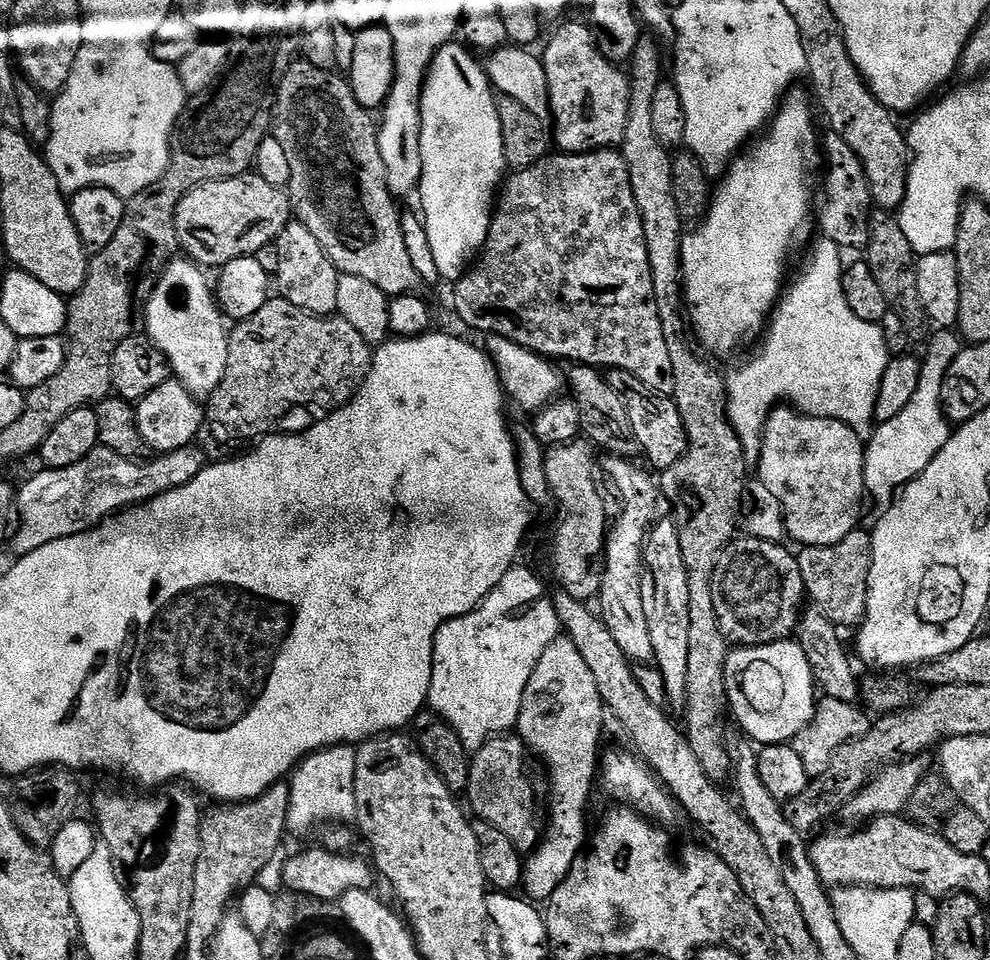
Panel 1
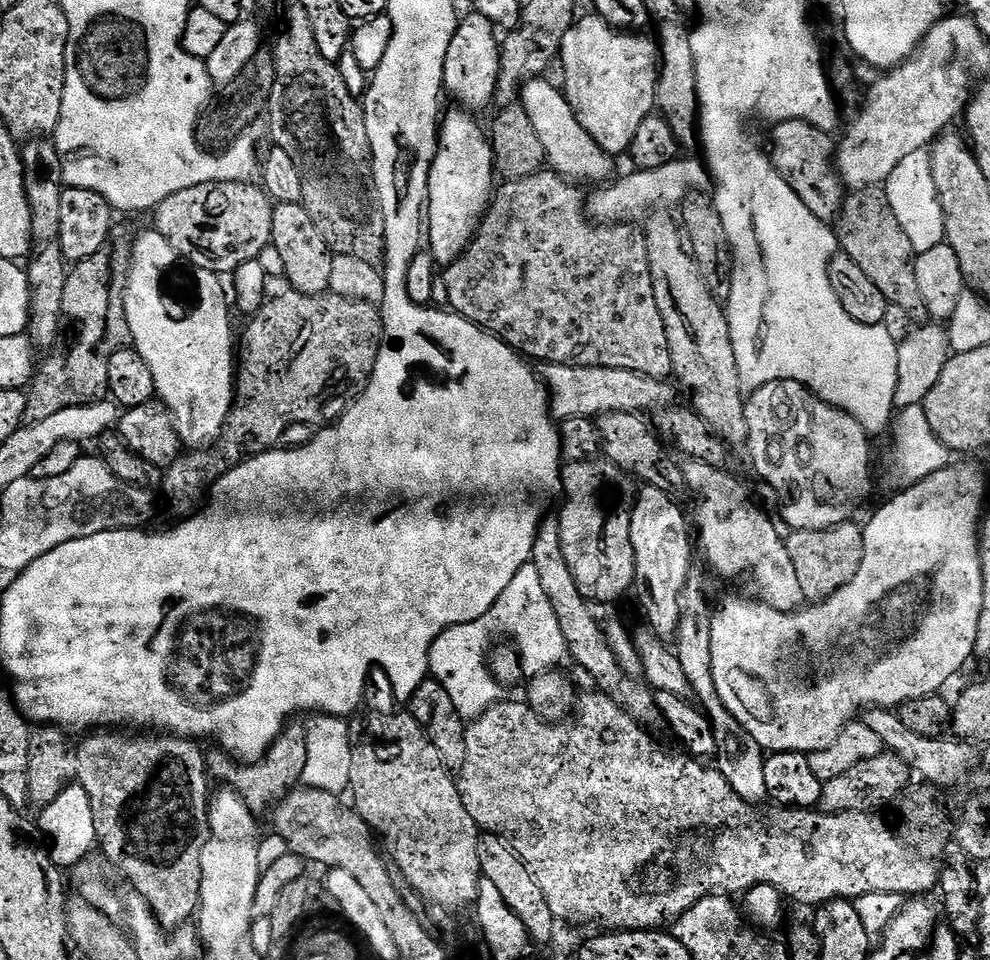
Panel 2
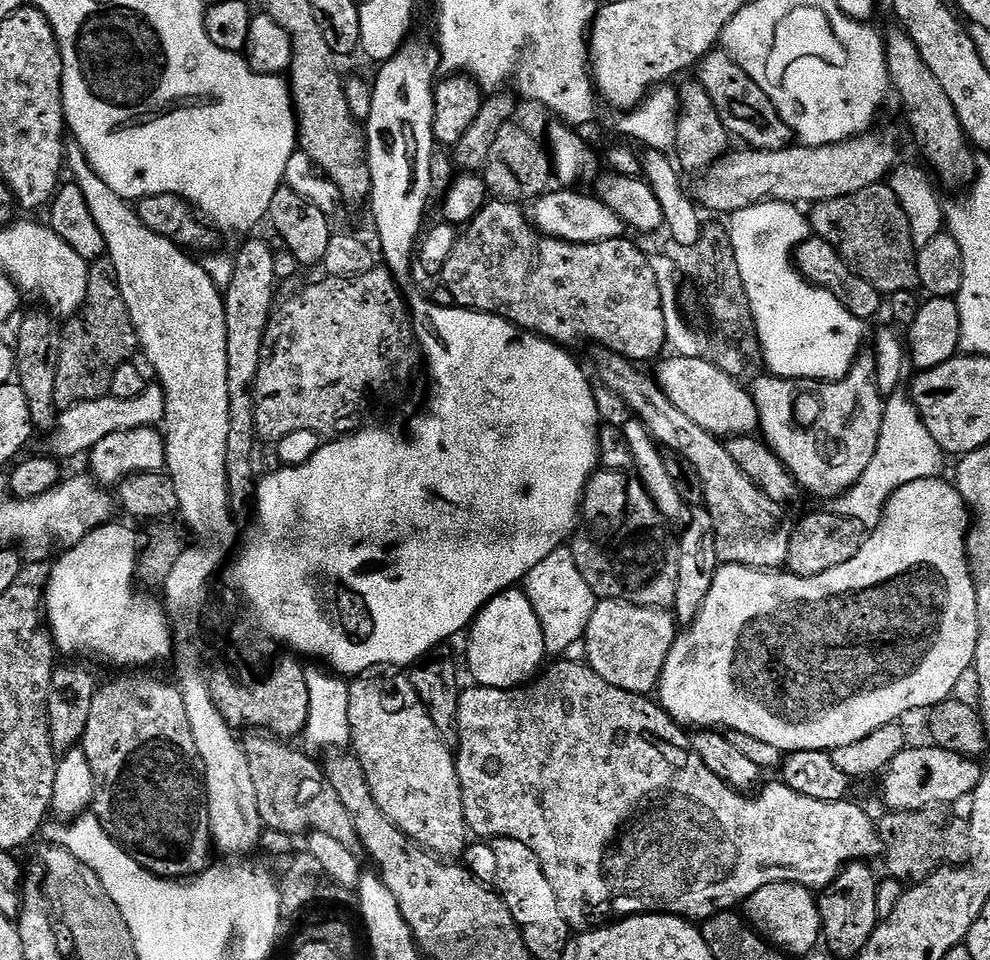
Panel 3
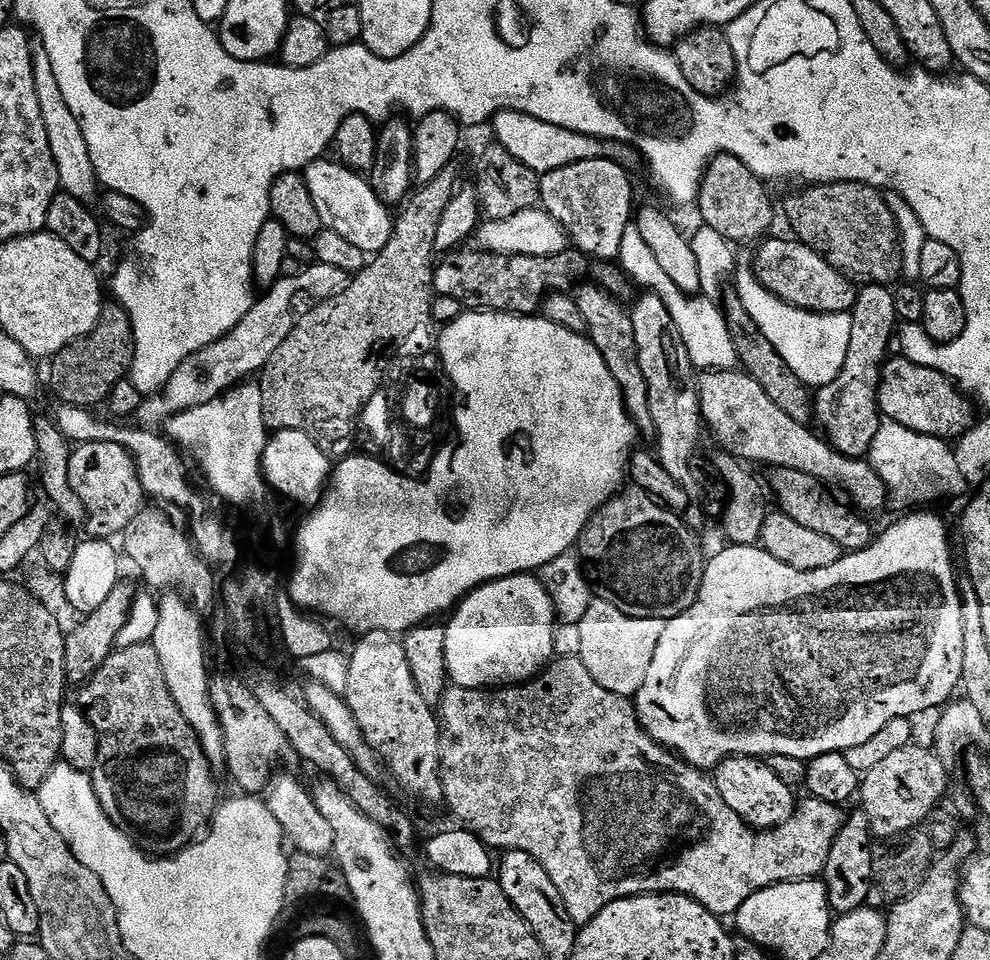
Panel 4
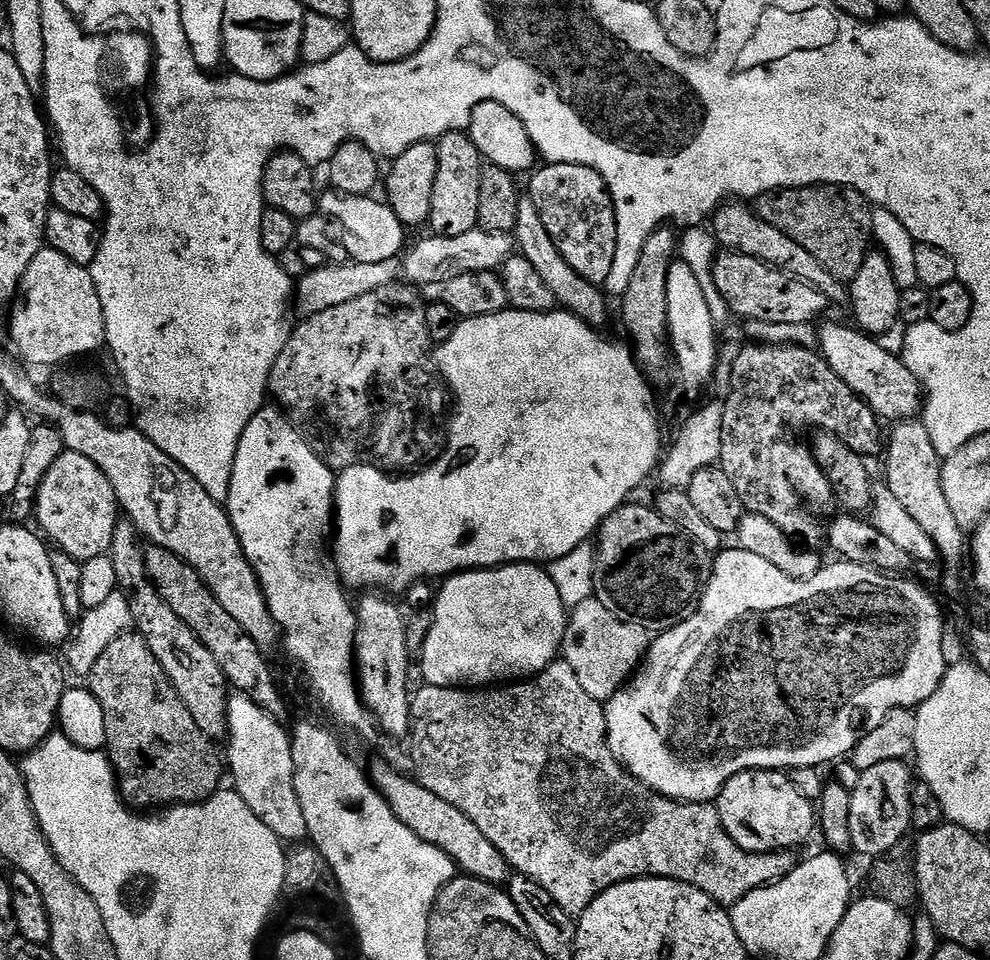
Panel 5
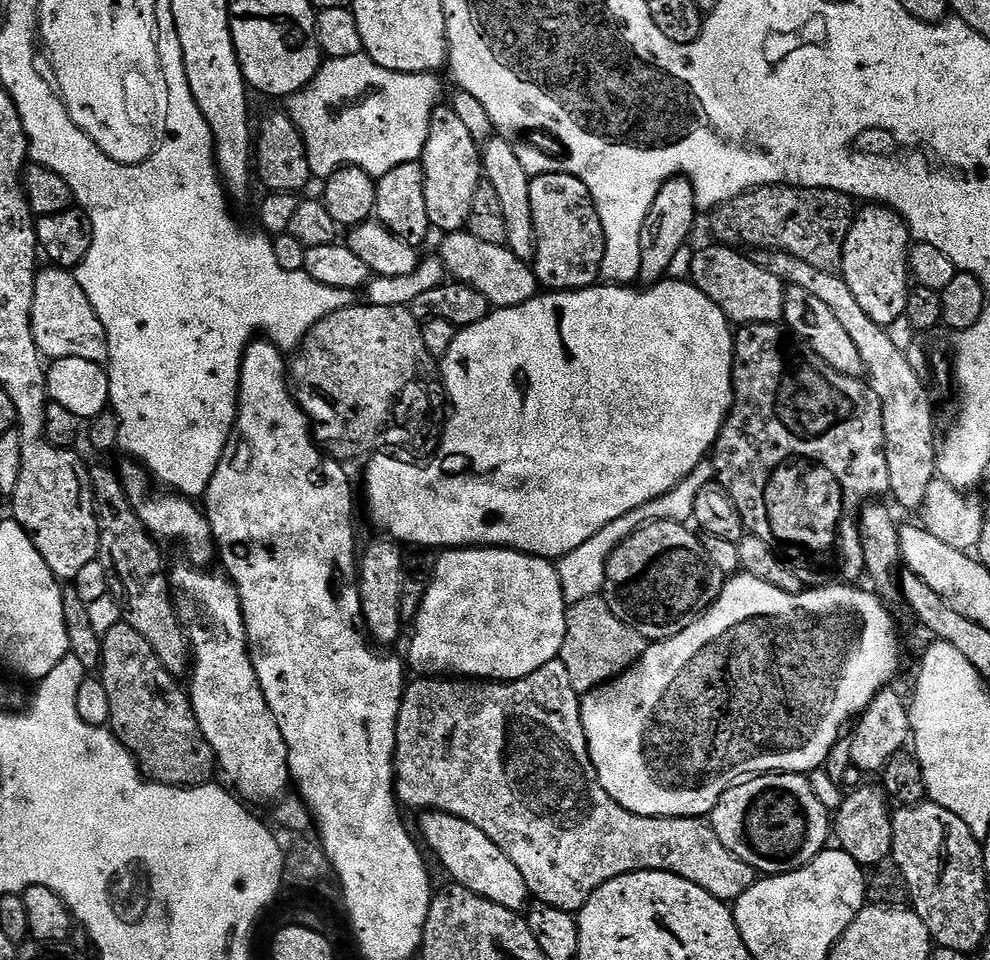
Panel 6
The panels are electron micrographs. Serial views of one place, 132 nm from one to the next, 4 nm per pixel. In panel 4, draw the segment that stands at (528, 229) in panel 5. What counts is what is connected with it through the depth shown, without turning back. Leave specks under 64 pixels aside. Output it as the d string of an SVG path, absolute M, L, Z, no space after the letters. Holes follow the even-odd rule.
M595 282L581 283L575 289L574 295L578 302L578 311L586 322L586 335L598 350L598 354L602 354L602 362L606 362L606 370L614 374L614 382L618 382L622 390L624 405L630 418L636 423L637 433L643 439L645 436L648 442L655 441L654 418L650 418L650 398L646 394L646 378L642 378L642 368L638 366L638 346L634 343L634 322L631 311L627 307L623 308L617 297Z

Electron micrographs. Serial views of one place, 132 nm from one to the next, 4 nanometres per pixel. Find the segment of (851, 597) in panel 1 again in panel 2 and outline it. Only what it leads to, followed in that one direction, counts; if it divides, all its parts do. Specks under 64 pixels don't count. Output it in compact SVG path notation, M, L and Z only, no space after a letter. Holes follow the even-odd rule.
M859 523L839 524L826 530L793 531L791 535L786 543L805 601L819 602L832 596L858 574L858 566L862 566L864 557L864 529Z

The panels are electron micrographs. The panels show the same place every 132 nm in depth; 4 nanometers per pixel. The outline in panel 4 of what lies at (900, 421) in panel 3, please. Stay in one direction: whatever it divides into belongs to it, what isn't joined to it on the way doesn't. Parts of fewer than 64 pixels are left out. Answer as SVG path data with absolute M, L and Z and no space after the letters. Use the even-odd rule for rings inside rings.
M881 419L867 459L886 483L890 493L889 505L897 512L908 512L946 497L956 498L970 488L970 482L959 469L955 449L947 441L912 431L893 419Z

